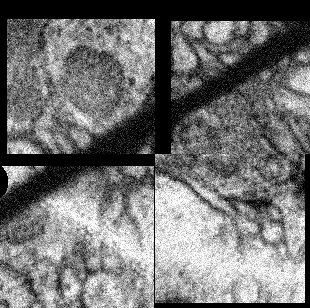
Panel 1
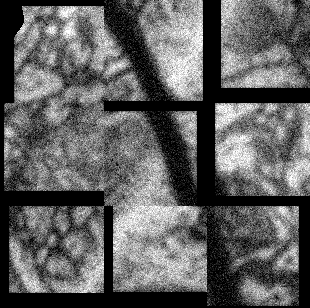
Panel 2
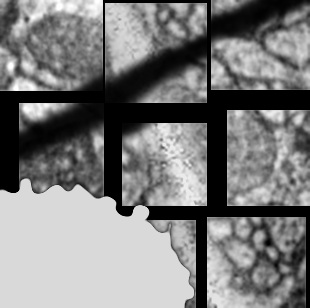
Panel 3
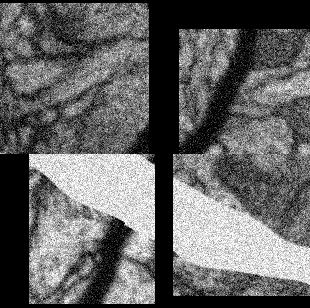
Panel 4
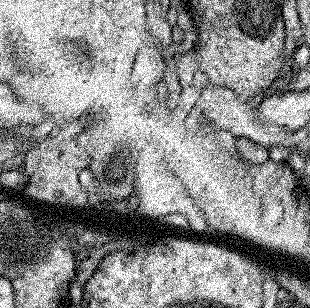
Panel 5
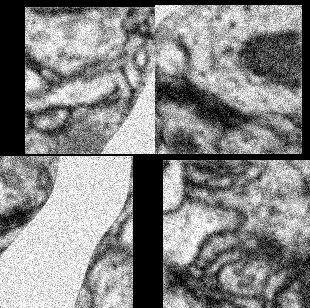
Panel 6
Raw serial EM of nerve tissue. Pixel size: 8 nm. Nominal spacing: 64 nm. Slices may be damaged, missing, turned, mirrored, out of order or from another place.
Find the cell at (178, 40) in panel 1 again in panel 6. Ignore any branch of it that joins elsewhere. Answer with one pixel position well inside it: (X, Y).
(165, 54)

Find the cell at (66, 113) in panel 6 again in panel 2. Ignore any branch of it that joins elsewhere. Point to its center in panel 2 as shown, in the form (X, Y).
(56, 113)

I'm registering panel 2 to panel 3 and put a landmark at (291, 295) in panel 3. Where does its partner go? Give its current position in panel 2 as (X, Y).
(32, 277)

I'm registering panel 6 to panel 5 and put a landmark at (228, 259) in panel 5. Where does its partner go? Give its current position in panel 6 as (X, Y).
(91, 299)

